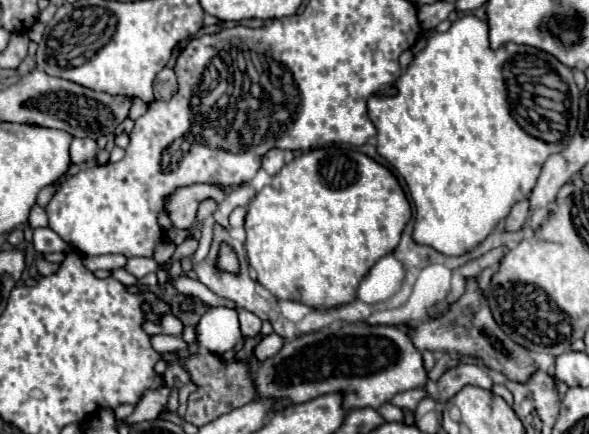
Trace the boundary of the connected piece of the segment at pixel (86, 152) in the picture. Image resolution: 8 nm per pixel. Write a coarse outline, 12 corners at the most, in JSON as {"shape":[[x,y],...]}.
{"shape":[[72,139],[72,163],[94,159],[98,145],[94,139]]}

